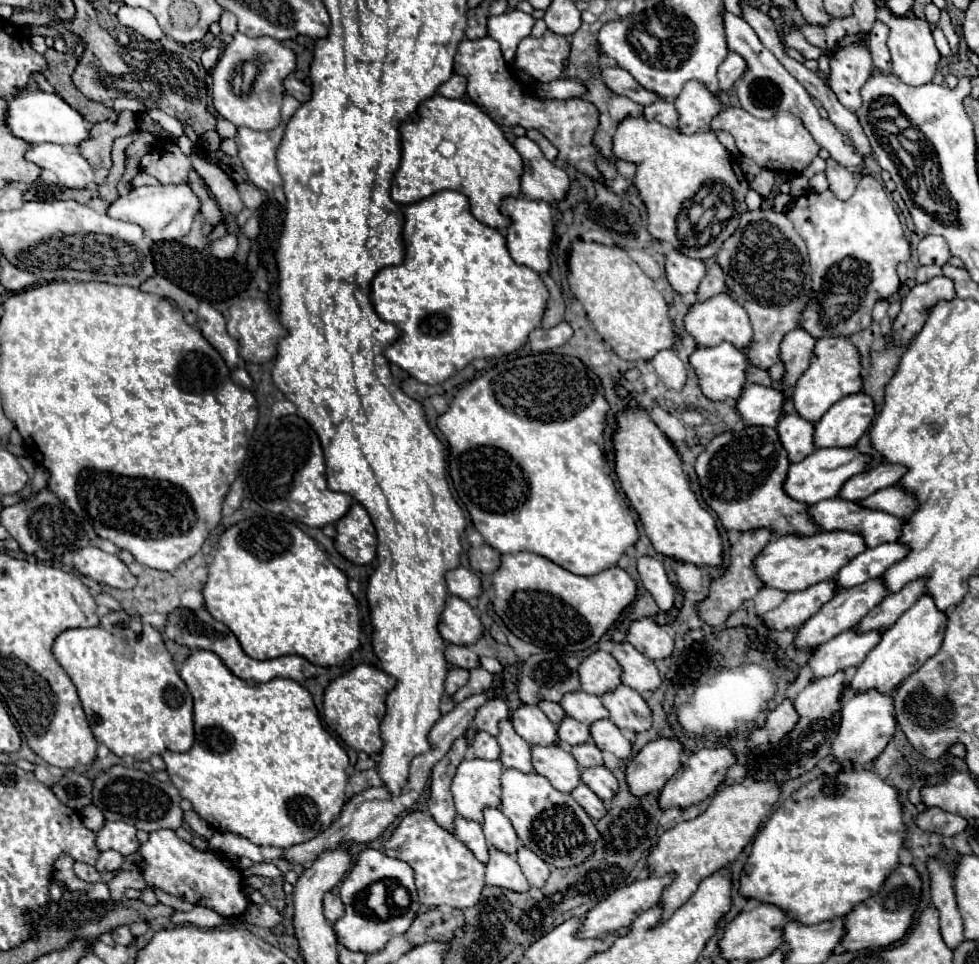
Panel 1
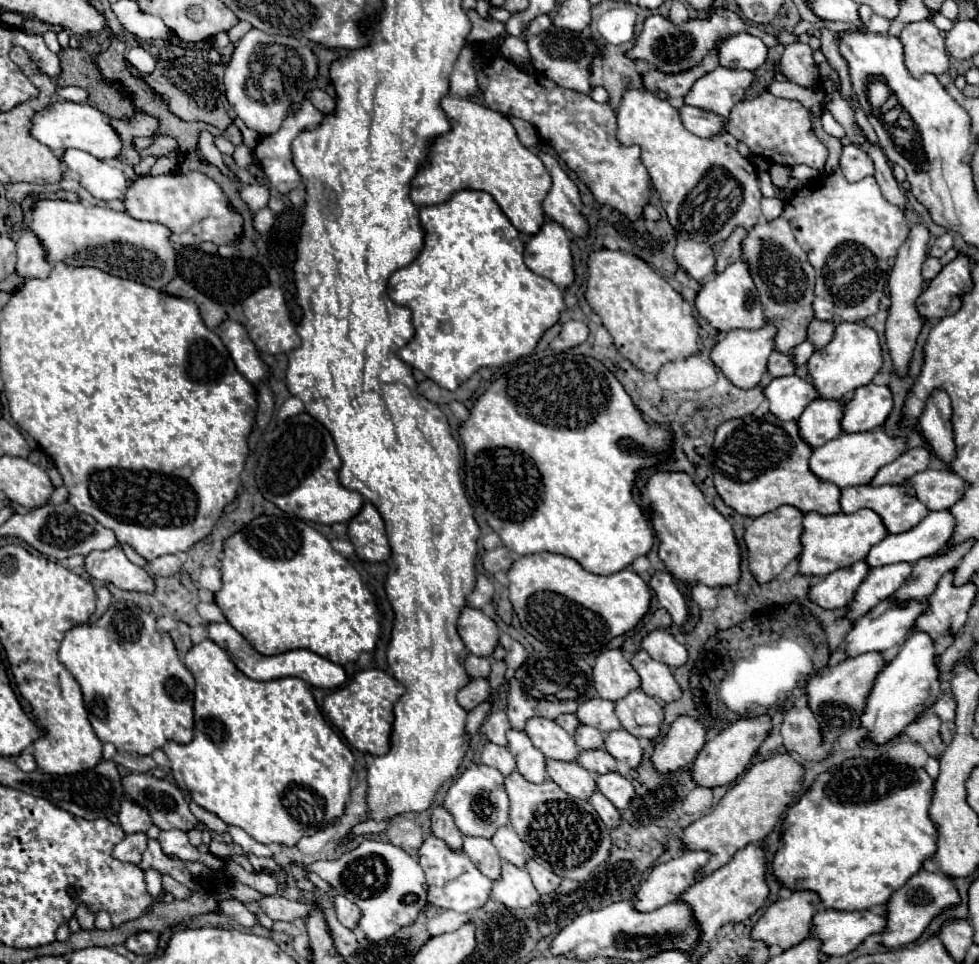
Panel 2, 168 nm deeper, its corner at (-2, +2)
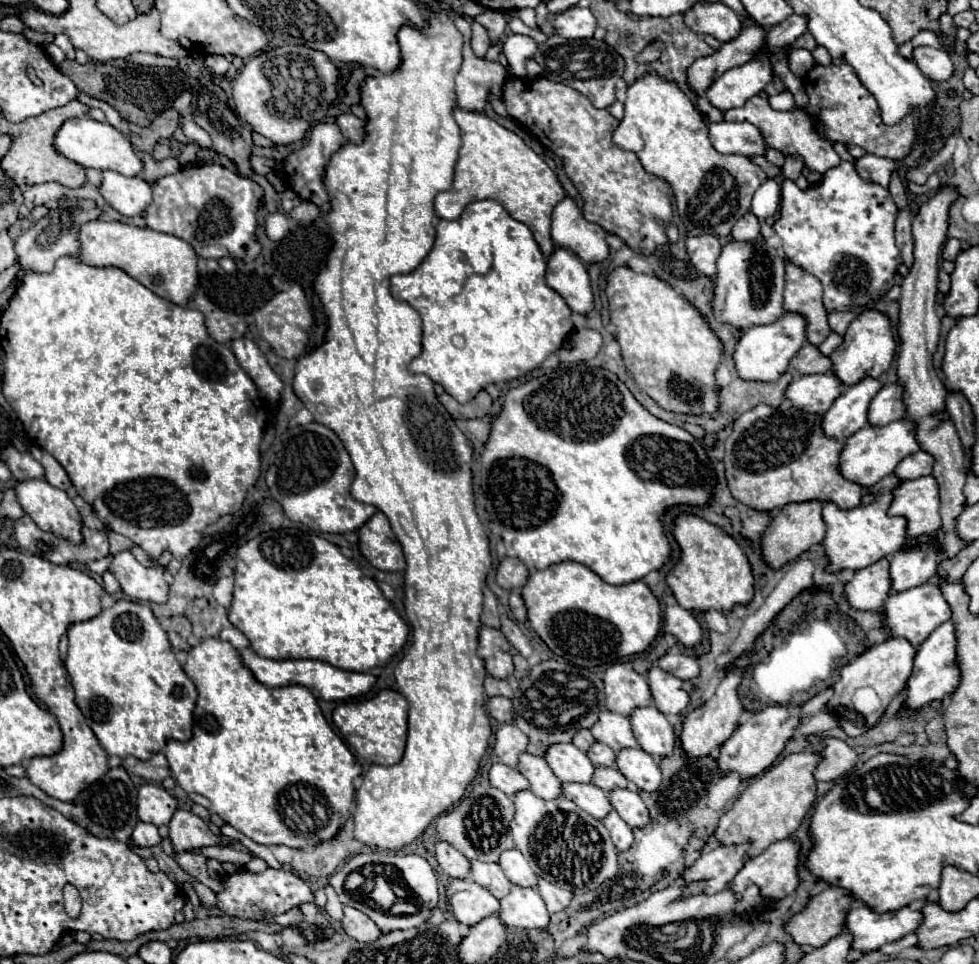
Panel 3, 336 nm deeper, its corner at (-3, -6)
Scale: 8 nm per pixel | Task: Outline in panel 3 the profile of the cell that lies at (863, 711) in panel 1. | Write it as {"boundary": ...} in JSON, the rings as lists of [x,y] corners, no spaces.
{"boundary":[[[952,621],[942,623],[938,629],[930,633],[930,637],[918,647],[914,657],[912,675],[906,681],[906,699],[902,703],[904,709],[922,709],[932,701],[942,701],[954,693],[958,687],[958,669],[954,669],[954,625]]]}

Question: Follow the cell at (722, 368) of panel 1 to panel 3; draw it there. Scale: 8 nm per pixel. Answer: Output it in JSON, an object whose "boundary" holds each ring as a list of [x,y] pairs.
{"boundary":[[[786,313],[776,323],[770,325],[758,325],[742,331],[736,349],[734,349],[734,367],[738,371],[738,377],[744,381],[776,381],[786,369],[794,353],[806,343],[806,321],[802,315]]]}

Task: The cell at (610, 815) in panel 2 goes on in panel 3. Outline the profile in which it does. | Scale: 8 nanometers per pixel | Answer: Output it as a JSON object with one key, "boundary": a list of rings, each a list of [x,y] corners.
{"boundary":[[[612,809],[604,819],[602,819],[602,823],[604,823],[604,827],[610,831],[610,837],[612,837],[612,841],[614,841],[614,845],[620,849],[620,851],[624,851],[624,849],[628,849],[630,845],[632,845],[632,829],[624,823],[624,819]]]}

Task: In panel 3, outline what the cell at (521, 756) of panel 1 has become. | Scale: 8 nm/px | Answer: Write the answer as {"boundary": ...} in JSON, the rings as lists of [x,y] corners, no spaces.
{"boundary":[[[520,753],[518,771],[530,781],[530,791],[542,799],[556,799],[560,795],[560,781],[544,761],[530,753]]]}

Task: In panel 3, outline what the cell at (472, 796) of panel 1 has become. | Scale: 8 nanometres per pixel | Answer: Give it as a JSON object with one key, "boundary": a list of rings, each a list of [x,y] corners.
{"boundary":[[[476,783],[468,795],[460,799],[450,811],[442,813],[436,821],[438,839],[448,841],[454,845],[462,855],[468,859],[478,861],[498,861],[498,853],[502,849],[512,849],[512,833],[510,833],[510,821],[514,817],[514,803],[512,797],[502,793],[500,789],[488,785],[488,783]]]}

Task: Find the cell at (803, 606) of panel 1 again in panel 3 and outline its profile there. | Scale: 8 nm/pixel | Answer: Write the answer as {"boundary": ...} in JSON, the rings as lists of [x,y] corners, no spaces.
{"boundary":[[[880,559],[854,573],[852,581],[844,585],[844,597],[850,607],[866,611],[880,609],[890,593],[888,559]]]}

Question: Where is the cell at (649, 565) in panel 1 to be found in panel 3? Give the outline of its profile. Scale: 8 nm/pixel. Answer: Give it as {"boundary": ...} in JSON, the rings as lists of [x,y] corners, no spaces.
{"boundary":[[[666,593],[664,595],[664,631],[672,633],[682,645],[694,647],[702,641],[702,629],[694,615],[688,609],[682,609],[676,599]]]}

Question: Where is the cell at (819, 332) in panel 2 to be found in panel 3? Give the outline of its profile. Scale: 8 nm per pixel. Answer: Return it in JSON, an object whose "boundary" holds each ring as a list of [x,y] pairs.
{"boundary":[[[842,311],[842,313],[832,313],[828,315],[828,323],[830,323],[830,329],[834,333],[838,333],[840,337],[844,337],[850,321],[854,319],[854,313],[852,311]]]}

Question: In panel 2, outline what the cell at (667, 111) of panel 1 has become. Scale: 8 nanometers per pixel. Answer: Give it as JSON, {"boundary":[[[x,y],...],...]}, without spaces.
{"boundary":[[[683,105],[679,111],[683,125],[699,137],[717,137],[725,133],[725,125],[729,123],[727,117],[717,117],[717,113],[709,113],[691,105]]]}

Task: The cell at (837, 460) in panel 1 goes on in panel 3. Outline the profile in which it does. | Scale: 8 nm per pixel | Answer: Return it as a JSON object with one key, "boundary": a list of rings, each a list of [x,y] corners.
{"boundary":[[[900,419],[900,421],[892,421],[884,427],[866,425],[858,433],[854,433],[852,437],[846,439],[844,449],[838,455],[838,471],[846,481],[852,481],[852,483],[862,485],[864,489],[870,489],[878,481],[882,481],[886,475],[890,475],[894,471],[894,467],[898,465],[898,461],[916,453],[918,449],[920,449],[920,445],[916,443],[914,427],[910,421]]]}

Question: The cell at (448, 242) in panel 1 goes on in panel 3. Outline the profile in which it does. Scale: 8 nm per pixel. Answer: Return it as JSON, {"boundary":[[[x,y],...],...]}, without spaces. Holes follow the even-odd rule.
{"boundary":[[[472,201],[458,219],[440,219],[434,247],[420,267],[408,275],[394,275],[390,279],[392,295],[406,301],[422,317],[422,353],[410,363],[410,371],[428,375],[458,403],[466,403],[488,383],[510,381],[538,367],[550,353],[560,349],[574,327],[570,307],[546,285],[544,273],[546,257],[538,249],[530,229],[512,219],[498,201]],[[456,337],[462,337],[464,343],[456,345]]]}

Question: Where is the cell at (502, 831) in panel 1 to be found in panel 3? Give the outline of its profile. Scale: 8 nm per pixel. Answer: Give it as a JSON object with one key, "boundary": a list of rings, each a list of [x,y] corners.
{"boundary":[[[506,849],[500,853],[500,867],[506,873],[506,877],[516,885],[530,885],[536,887],[536,873],[526,861],[526,857],[518,849]]]}

